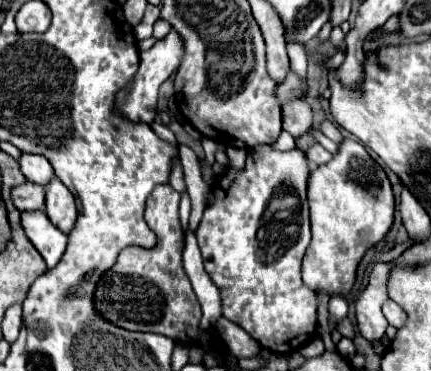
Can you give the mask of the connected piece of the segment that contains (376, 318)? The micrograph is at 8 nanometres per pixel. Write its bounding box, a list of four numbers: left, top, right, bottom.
[355,262,391,344]

